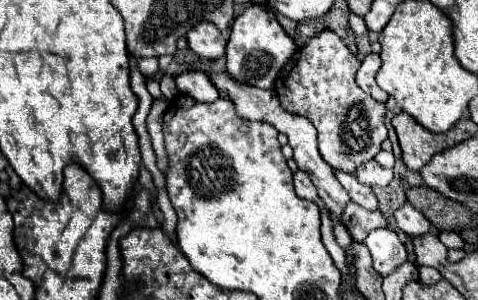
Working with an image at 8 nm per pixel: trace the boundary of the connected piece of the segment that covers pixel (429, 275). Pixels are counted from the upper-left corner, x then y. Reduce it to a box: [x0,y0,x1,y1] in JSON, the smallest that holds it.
[419,267,441,283]

